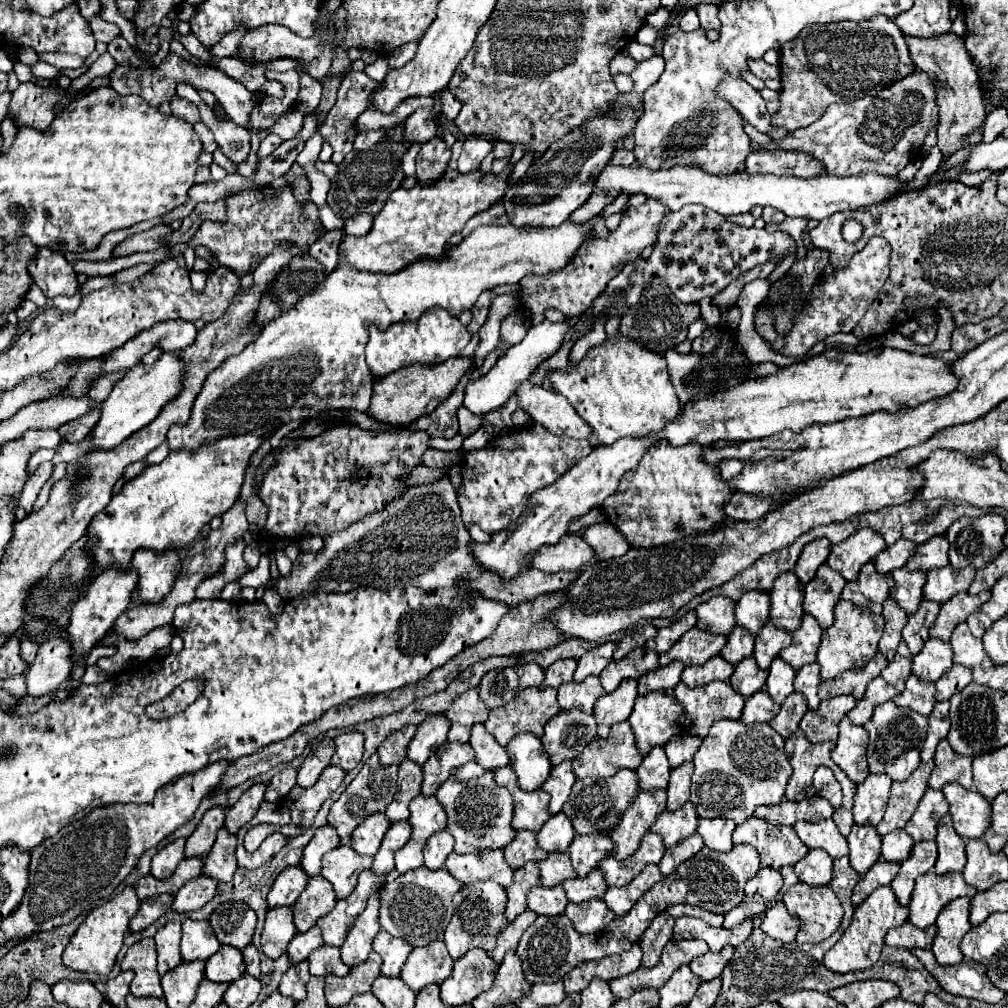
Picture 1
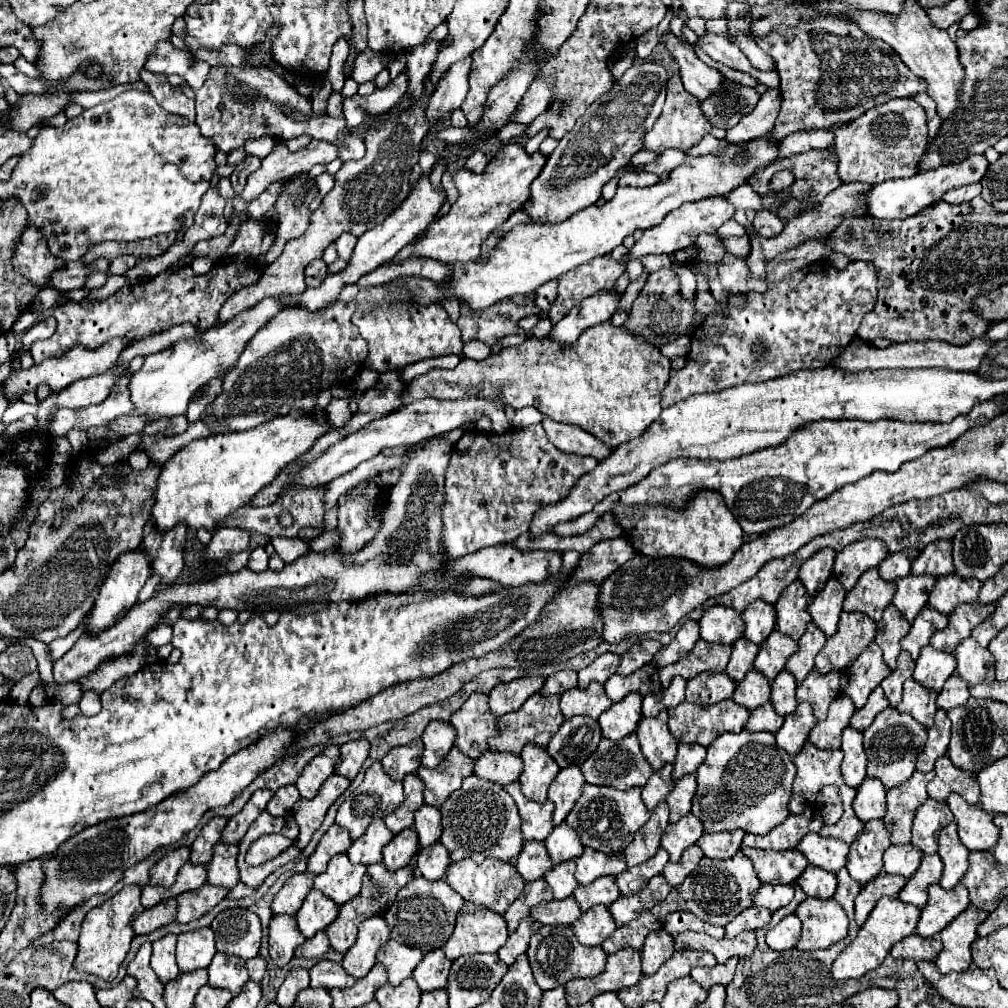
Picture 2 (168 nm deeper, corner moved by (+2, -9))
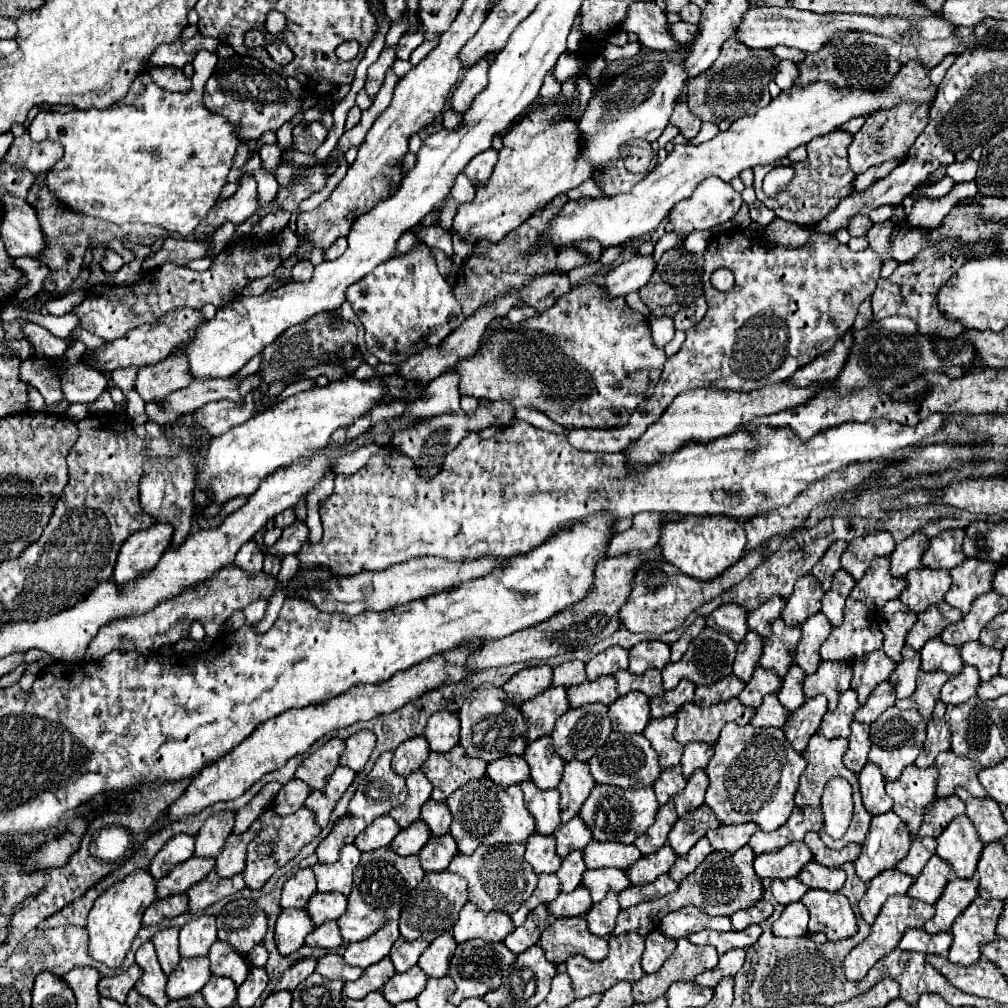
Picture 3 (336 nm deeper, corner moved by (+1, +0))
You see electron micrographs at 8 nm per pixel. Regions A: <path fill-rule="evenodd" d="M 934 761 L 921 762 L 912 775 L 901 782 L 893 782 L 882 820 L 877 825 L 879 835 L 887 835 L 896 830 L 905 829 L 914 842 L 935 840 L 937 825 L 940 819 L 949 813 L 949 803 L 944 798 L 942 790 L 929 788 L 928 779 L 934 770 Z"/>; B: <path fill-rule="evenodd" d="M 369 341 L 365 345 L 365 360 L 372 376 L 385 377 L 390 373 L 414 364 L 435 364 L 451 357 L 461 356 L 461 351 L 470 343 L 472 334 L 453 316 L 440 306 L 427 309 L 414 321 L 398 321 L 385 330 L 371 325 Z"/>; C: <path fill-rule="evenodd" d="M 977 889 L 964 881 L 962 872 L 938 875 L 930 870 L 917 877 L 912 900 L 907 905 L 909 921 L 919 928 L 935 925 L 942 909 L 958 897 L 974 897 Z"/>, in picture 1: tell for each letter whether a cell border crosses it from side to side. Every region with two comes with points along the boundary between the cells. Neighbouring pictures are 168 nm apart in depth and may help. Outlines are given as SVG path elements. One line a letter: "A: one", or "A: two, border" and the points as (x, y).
A: two, border (929, 788), (919, 799), (917, 807), (907, 821), (905, 828)
B: one
C: one

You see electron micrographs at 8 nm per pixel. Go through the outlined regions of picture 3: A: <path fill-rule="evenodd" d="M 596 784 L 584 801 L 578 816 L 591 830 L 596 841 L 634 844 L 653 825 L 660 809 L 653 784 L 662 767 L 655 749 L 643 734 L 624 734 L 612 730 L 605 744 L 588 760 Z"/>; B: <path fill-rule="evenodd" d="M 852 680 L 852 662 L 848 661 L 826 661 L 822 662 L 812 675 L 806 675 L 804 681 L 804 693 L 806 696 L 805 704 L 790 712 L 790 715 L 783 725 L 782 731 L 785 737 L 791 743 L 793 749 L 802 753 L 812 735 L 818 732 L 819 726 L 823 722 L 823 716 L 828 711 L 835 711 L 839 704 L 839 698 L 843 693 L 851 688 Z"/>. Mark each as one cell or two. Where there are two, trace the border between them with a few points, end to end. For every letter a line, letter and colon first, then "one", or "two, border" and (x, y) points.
A: two, border (596, 784), (612, 784), (621, 788), (651, 787)
B: two, border (806, 698), (822, 694), (826, 698), (828, 710)

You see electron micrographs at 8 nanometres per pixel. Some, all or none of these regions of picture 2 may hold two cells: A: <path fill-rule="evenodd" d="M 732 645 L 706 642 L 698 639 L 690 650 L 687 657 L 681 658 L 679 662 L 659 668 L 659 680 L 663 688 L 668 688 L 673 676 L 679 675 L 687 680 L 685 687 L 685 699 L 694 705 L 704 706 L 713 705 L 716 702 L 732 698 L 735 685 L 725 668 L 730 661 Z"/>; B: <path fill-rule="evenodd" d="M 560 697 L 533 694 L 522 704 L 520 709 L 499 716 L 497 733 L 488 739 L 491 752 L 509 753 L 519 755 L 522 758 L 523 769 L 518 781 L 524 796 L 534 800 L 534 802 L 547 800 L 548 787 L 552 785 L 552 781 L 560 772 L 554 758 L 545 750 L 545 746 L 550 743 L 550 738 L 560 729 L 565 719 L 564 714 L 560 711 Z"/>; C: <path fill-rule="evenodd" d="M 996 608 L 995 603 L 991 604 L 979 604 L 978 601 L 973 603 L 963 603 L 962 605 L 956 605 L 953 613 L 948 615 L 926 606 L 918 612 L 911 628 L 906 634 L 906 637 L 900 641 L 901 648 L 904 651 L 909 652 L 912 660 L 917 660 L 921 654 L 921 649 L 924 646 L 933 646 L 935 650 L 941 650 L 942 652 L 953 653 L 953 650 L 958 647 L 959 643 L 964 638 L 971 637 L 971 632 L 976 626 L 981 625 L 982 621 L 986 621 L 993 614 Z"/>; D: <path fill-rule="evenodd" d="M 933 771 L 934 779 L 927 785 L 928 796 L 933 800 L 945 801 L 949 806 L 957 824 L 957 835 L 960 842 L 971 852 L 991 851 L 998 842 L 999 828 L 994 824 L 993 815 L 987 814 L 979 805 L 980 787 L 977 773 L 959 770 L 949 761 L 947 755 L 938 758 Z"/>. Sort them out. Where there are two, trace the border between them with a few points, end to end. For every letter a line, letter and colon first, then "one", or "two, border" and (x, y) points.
A: two, border (724, 672), (701, 672), (690, 677), (687, 681)
B: two, border (544, 748), (529, 742), (519, 754)
C: two, border (948, 615), (947, 624), (930, 637), (929, 644)
D: two, border (945, 800), (952, 792), (955, 792), (959, 793), (970, 803), (978, 804)

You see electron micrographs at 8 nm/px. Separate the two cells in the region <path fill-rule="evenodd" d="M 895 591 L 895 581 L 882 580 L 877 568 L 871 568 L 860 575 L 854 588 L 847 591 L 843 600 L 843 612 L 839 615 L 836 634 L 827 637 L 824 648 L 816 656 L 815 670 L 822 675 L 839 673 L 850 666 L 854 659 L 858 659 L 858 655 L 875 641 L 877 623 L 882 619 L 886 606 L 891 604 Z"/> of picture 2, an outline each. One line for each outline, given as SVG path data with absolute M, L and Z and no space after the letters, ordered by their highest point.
M871 568L858 578L843 600L843 611L862 612L878 623L886 606L890 605L896 591L895 581L882 580L877 568Z
M841 612L836 634L827 637L815 659L815 670L826 675L842 672L875 641L877 623L862 612Z

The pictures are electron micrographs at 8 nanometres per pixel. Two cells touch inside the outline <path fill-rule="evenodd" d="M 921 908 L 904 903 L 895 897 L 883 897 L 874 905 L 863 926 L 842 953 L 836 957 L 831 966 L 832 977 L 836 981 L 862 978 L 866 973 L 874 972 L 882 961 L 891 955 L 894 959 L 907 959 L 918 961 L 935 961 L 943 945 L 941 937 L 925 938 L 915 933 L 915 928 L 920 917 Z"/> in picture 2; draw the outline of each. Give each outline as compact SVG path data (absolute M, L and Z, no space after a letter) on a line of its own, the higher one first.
M883 897L874 905L863 926L842 953L836 957L831 966L832 977L836 981L862 978L866 973L874 972L889 955L892 946L906 936L915 933L921 908L904 903L895 897Z
M913 933L896 942L889 955L894 959L914 960L916 963L922 960L935 961L942 948L943 945L939 935L925 938Z

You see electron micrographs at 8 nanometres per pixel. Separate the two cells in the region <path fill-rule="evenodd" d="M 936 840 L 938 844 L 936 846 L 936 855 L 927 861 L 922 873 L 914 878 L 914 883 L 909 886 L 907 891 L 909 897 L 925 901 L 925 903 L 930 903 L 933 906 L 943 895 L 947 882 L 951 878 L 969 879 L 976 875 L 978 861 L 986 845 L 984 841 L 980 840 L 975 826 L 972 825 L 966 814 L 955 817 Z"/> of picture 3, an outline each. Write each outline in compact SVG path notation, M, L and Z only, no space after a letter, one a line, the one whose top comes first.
M966 814L955 817L936 840L936 854L951 865L953 877L969 879L976 875L978 861L986 844L980 840Z
M936 854L931 857L931 860L927 861L922 873L914 878L914 883L909 886L907 894L911 898L935 906L951 878L953 878L951 865L944 859L940 859Z

